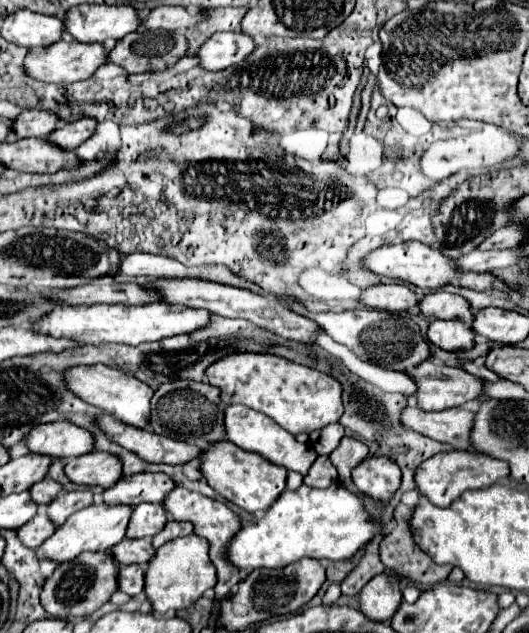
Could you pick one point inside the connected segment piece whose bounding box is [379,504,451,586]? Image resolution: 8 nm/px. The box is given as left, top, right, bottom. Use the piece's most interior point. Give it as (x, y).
(398, 552)

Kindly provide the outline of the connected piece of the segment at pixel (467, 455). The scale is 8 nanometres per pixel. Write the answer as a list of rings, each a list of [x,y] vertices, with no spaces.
[[[453,450],[435,454],[431,460],[425,460],[415,474],[415,482],[419,486],[419,492],[425,494],[435,506],[447,506],[453,500],[457,500],[467,490],[479,490],[493,486],[499,480],[509,478],[509,464],[503,460],[497,460],[489,454],[479,452],[465,452],[465,450]]]

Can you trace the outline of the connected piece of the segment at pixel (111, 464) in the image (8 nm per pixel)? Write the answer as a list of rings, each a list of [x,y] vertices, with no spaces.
[[[93,450],[65,464],[65,474],[79,486],[111,488],[123,476],[123,464],[115,454]]]

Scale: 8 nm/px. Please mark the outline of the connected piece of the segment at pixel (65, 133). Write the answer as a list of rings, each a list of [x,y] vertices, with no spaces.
[[[81,118],[77,122],[69,122],[59,126],[49,138],[51,142],[55,142],[57,146],[65,148],[65,150],[73,150],[77,146],[81,146],[83,142],[87,142],[97,128],[97,120],[95,118]]]

